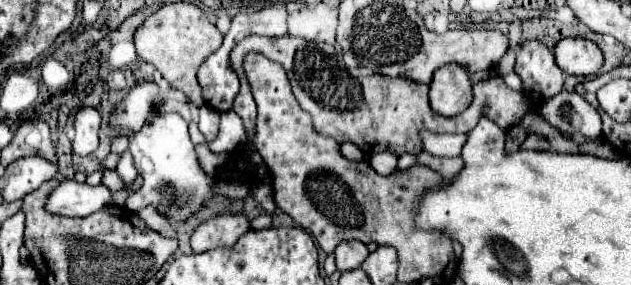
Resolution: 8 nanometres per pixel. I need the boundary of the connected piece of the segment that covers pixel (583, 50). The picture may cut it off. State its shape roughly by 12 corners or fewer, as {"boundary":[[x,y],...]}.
{"boundary":[[562,38],[556,64],[574,76],[602,66],[600,48],[586,38]]}

